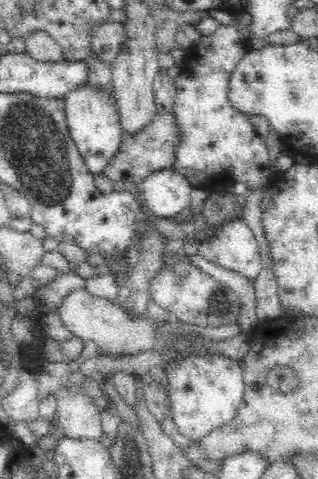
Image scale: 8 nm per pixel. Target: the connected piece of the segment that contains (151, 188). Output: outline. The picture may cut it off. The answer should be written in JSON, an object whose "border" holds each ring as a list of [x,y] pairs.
{"border":[[[176,168],[151,172],[141,183],[143,200],[156,216],[171,219],[189,206],[193,190],[189,180]]]}

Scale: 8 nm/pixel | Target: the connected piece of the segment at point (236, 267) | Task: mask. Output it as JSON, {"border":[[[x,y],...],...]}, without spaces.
{"border":[[[227,219],[200,241],[198,254],[254,281],[262,270],[261,248],[244,219]]]}

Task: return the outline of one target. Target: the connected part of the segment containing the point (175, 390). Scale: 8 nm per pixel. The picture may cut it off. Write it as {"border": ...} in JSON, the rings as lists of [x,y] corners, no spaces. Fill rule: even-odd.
{"border":[[[200,355],[178,358],[165,368],[168,378],[168,395],[172,416],[178,432],[184,439],[199,443],[203,436],[229,424],[235,417],[244,397],[245,368],[242,361]]]}

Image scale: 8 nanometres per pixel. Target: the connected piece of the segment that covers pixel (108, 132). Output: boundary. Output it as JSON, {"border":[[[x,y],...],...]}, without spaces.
{"border":[[[84,86],[70,91],[64,96],[67,127],[72,140],[77,144],[79,154],[84,159],[86,168],[94,175],[101,174],[104,167],[119,151],[122,127],[118,116],[115,99],[100,94],[91,86]]]}

